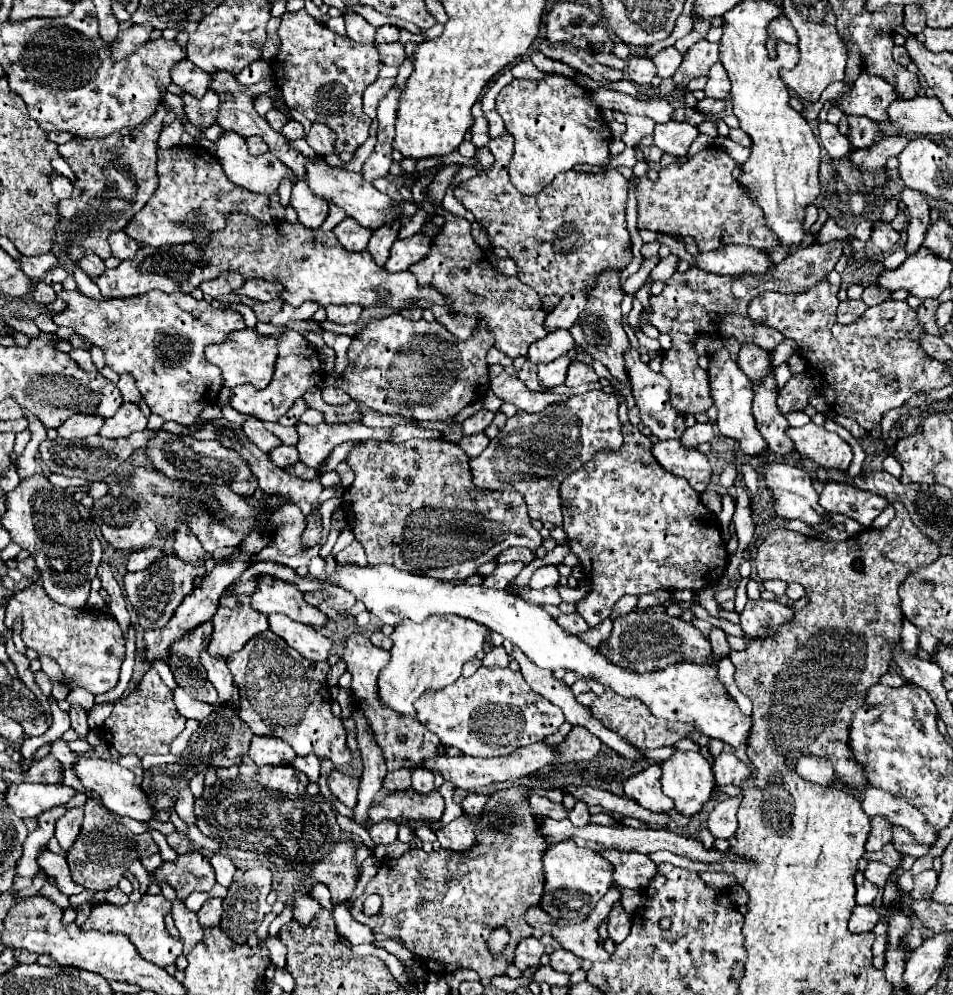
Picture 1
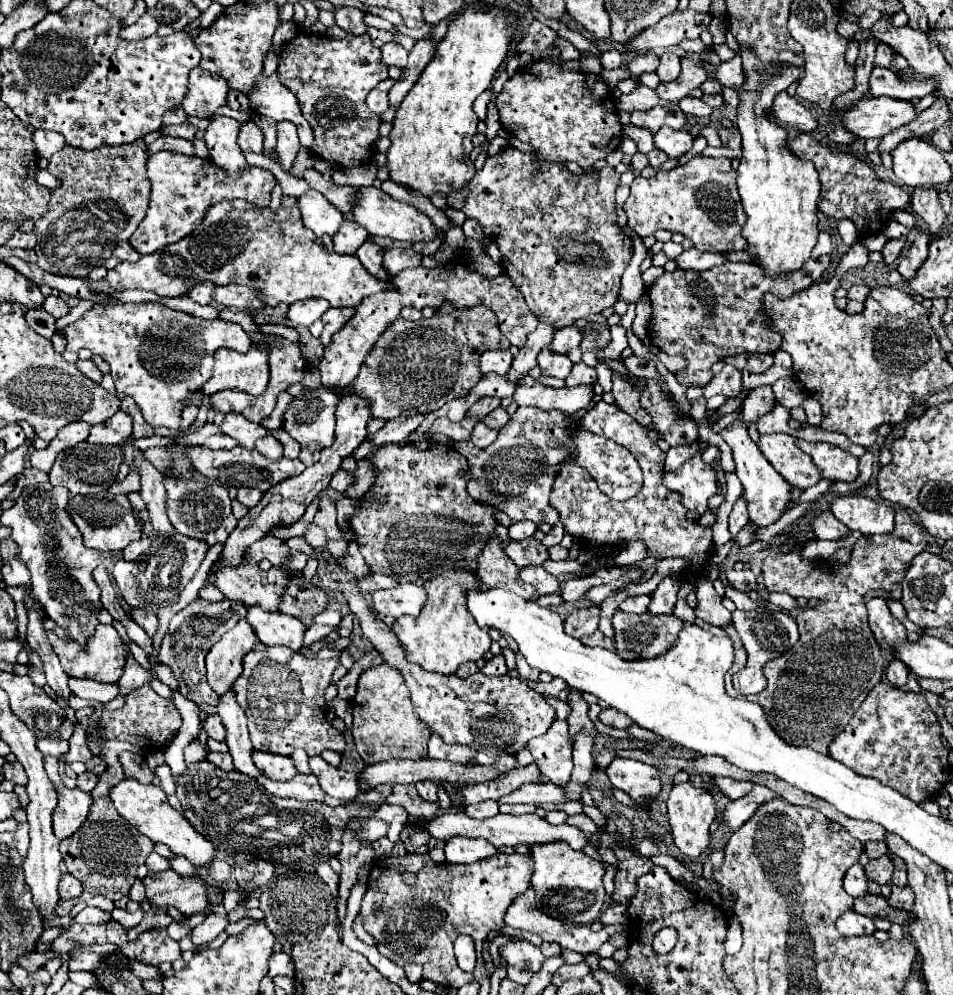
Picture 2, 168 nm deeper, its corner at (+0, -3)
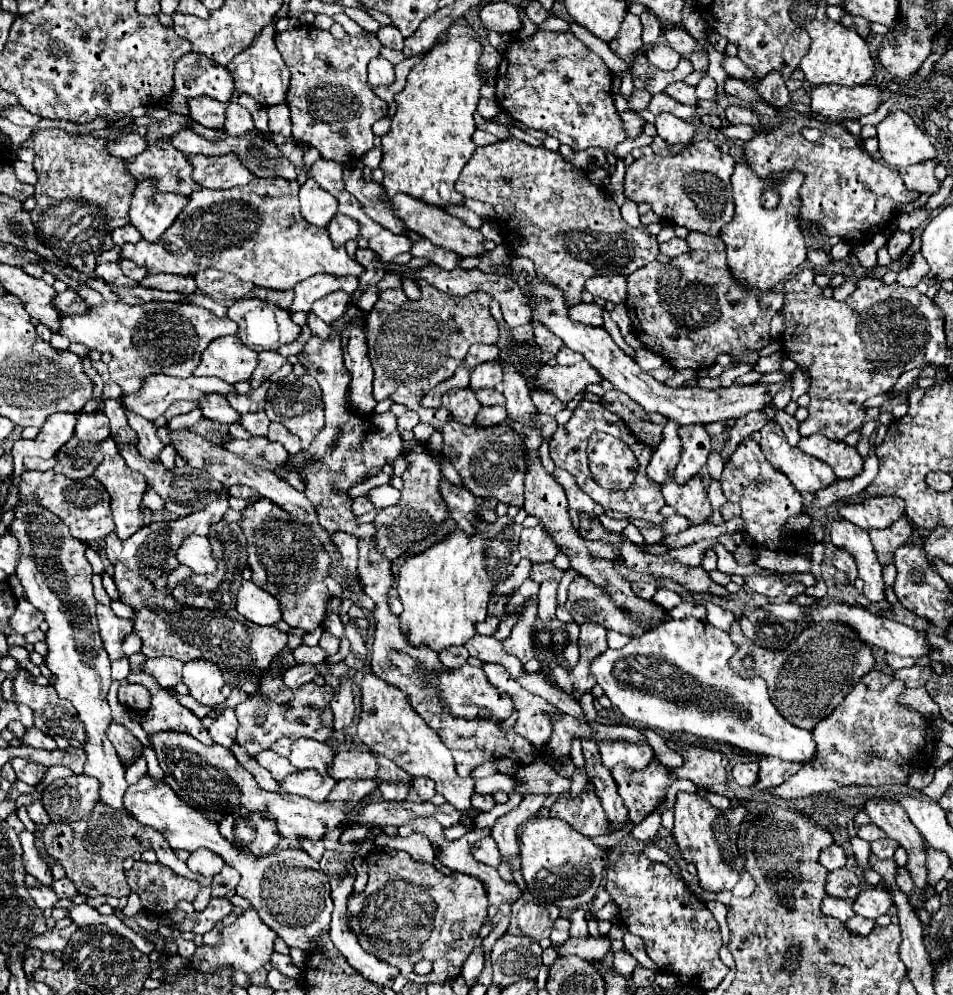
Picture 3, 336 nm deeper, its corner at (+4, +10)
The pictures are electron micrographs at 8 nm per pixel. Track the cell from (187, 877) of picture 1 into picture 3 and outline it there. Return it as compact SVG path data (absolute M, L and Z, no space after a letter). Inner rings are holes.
M143 860L127 872L127 882L141 896L143 908L157 916L171 912L179 900L193 902L201 890L199 882L183 878L159 862L147 864Z

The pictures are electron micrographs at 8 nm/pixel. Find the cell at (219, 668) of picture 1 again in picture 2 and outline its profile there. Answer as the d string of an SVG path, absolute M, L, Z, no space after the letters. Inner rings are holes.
M233 691L227 693L227 697L221 697L221 703L217 705L219 709L219 717L223 719L225 727L227 727L227 747L229 753L233 757L233 765L237 771L249 775L249 777L261 777L259 769L255 767L251 753L251 741L249 741L249 731L247 731L247 717L243 713L243 709L239 707L239 703L235 701Z

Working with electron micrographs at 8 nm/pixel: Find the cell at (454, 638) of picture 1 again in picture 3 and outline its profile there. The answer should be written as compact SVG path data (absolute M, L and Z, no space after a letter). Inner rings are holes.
M509 516L497 518L493 524L479 522L475 536L467 536L457 530L443 542L409 558L399 568L399 576L395 580L403 602L399 620L411 646L427 646L441 652L477 636L475 624L487 618L491 588L503 582L521 560L517 552L521 530L523 526L515 524Z

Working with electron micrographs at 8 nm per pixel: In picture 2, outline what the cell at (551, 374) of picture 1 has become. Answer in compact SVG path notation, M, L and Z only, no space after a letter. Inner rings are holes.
M545 345L541 349L541 353L537 355L537 361L539 361L543 375L551 375L551 377L559 377L559 379L565 379L573 367L573 363L569 361L567 355L555 353L549 345Z

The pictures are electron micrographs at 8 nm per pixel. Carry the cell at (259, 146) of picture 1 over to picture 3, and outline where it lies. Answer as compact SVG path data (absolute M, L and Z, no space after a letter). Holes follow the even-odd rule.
M229 104L227 106L227 120L225 120L225 132L229 136L245 136L249 130L255 128L255 122L251 118L251 114L237 106L237 104Z

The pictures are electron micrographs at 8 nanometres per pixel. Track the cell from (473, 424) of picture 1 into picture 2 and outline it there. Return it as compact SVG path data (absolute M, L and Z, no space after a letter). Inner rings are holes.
M481 397L477 403L473 403L473 407L469 409L469 417L475 417L477 421L481 421L487 413L491 413L495 407L499 407L499 397Z

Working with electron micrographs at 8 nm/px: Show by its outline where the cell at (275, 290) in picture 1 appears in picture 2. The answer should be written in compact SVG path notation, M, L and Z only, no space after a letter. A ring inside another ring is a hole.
M231 283L215 287L211 297L215 303L219 303L227 309L259 309L259 307L263 307L257 293L251 293L251 289L231 285Z

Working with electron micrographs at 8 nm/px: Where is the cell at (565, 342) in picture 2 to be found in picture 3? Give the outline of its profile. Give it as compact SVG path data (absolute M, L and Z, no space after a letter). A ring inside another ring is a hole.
M577 304L571 306L571 320L575 320L575 324L591 324L591 326L603 326L603 318L601 318L603 308L599 304Z

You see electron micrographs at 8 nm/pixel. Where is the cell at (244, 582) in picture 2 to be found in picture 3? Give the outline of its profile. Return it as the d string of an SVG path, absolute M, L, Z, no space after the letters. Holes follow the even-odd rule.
M189 536L177 550L177 560L197 574L215 574L217 568L207 536Z

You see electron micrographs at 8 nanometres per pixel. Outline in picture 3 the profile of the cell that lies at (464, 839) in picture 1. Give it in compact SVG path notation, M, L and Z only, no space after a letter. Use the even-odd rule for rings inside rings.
M485 836L479 842L475 842L475 860L483 862L483 864L489 864L493 868L499 866L501 854L499 854L499 848L497 848L497 844L491 836Z

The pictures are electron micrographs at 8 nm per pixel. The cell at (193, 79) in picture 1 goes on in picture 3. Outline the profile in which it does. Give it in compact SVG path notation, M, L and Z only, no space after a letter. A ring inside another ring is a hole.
M189 52L175 64L175 92L187 100L209 96L219 102L229 102L233 90L233 78L227 68L207 56Z

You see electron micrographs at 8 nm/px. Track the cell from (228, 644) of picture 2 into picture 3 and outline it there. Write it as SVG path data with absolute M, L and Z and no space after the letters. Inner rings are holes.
M209 660L187 662L183 666L183 682L187 684L191 696L203 706L217 706L225 702L221 696L221 688L225 686L223 670L215 668Z

